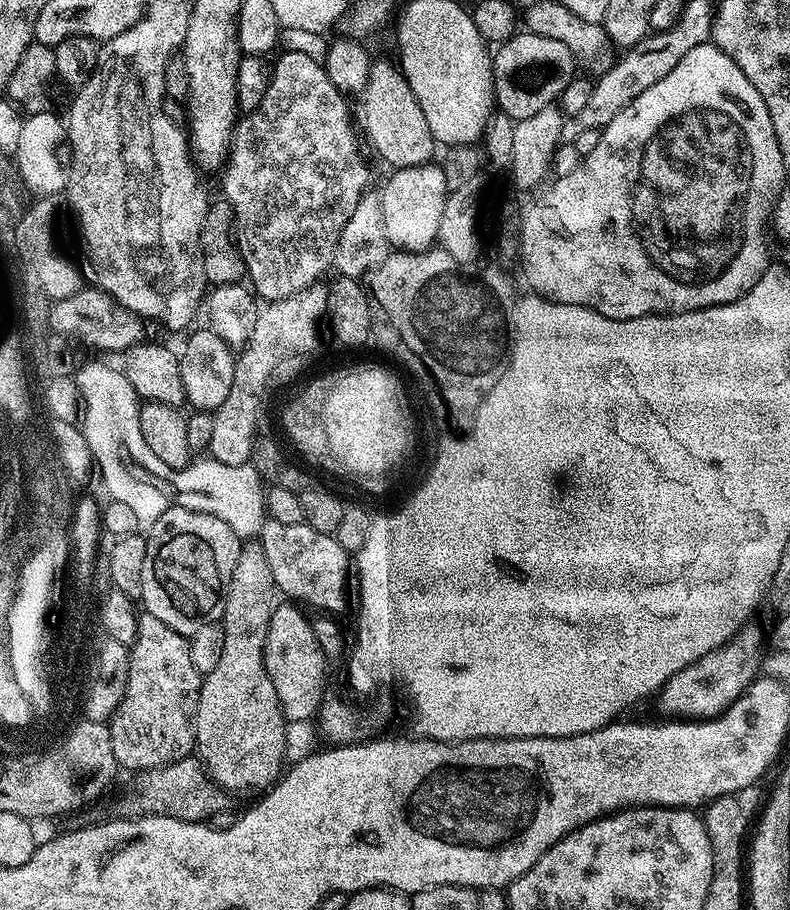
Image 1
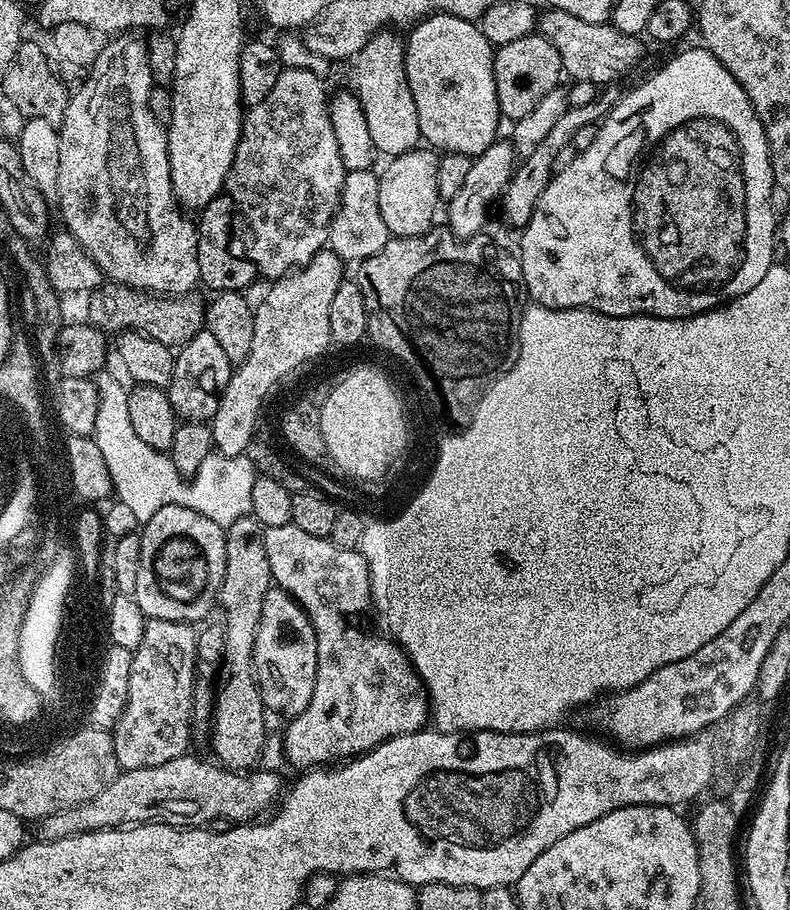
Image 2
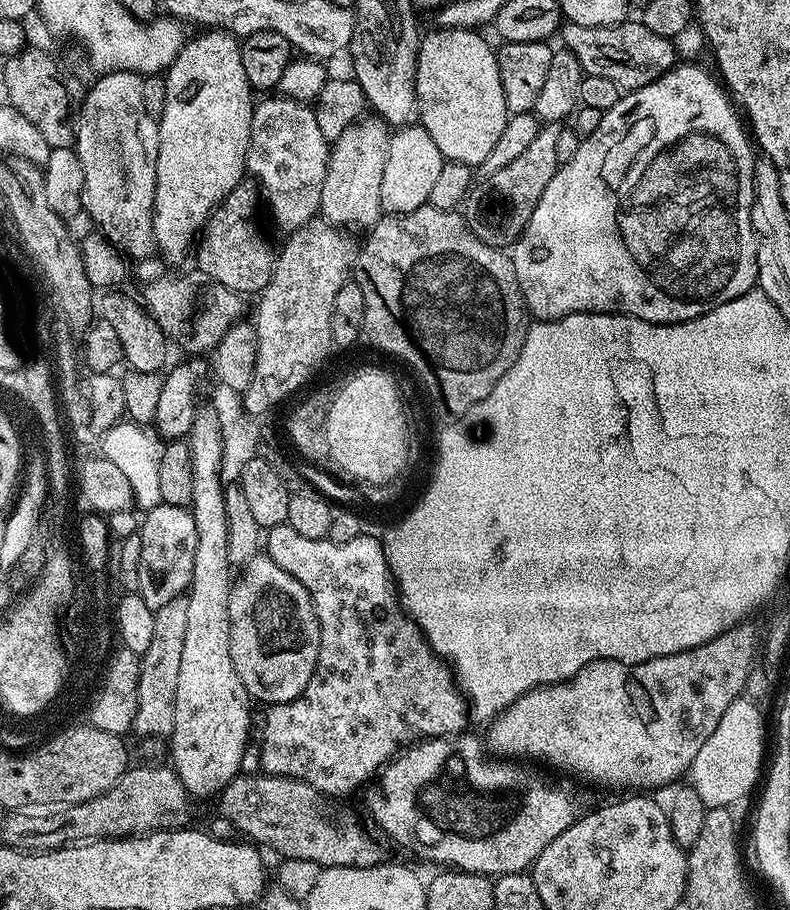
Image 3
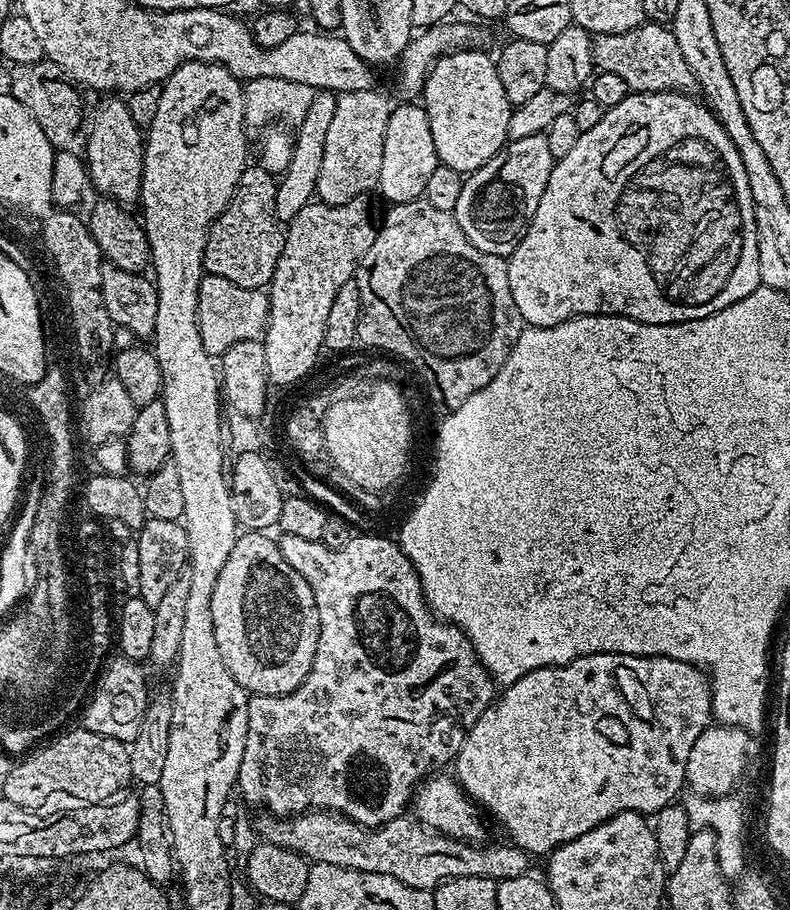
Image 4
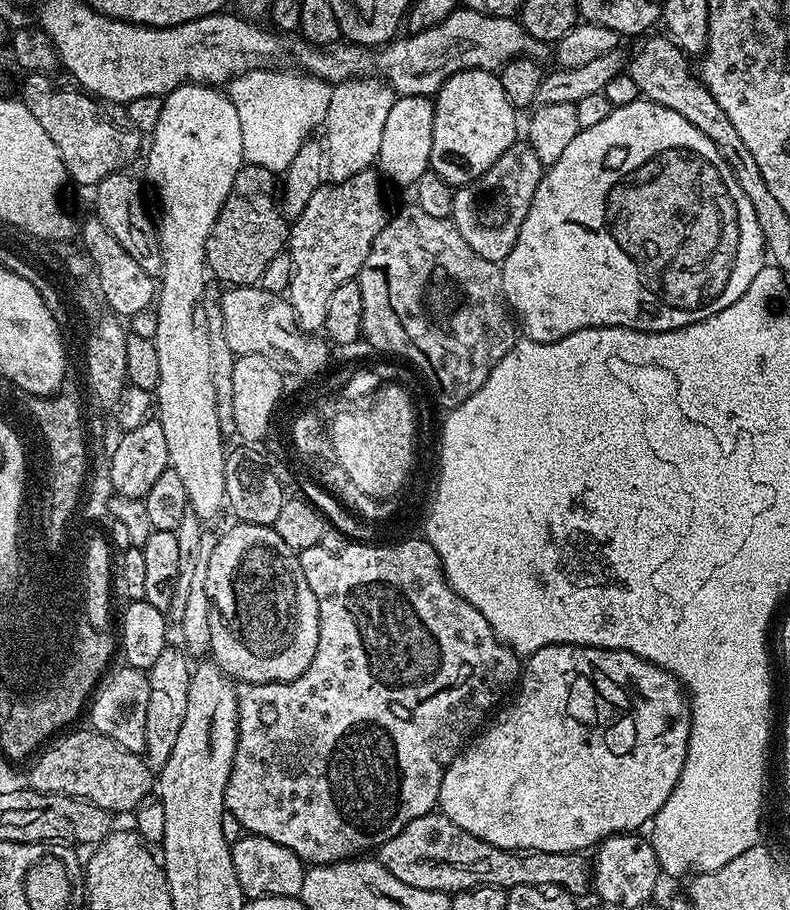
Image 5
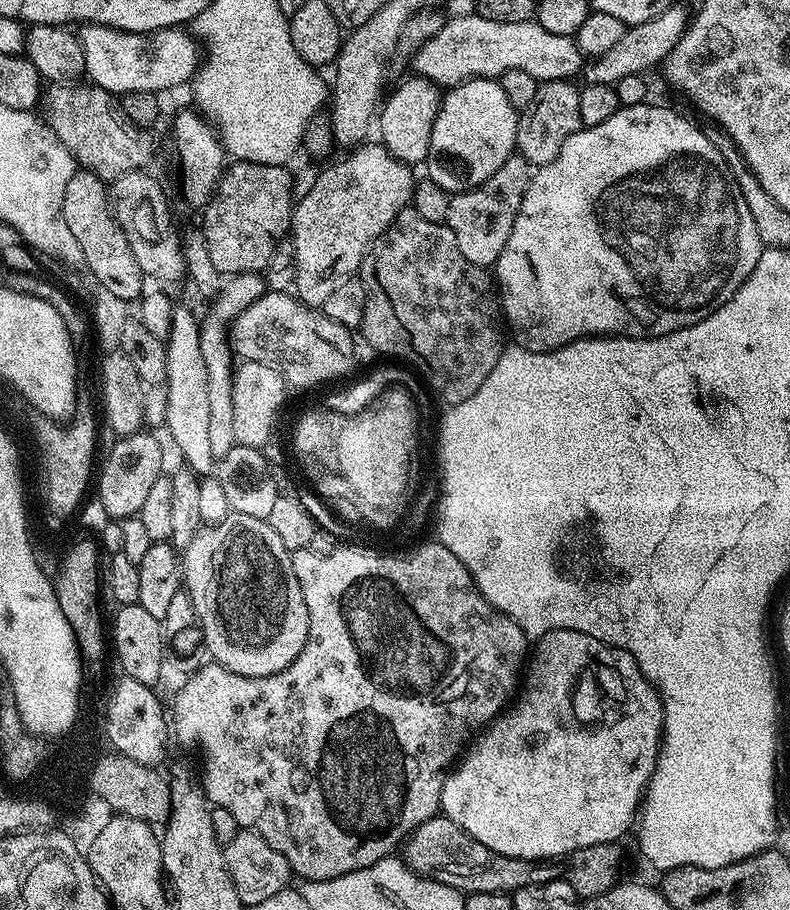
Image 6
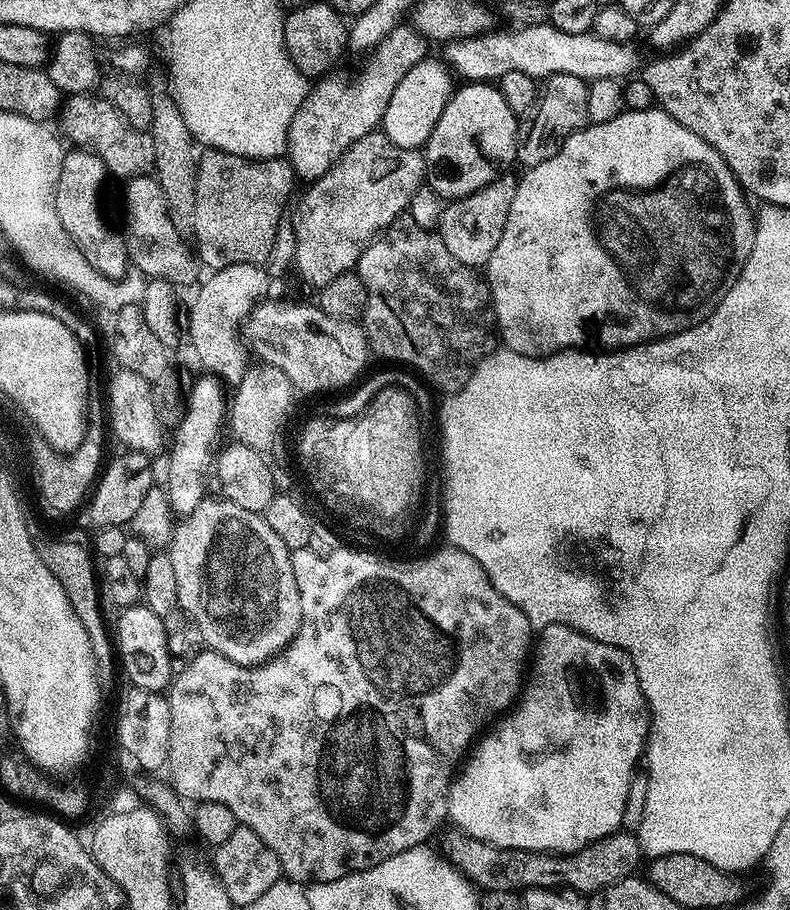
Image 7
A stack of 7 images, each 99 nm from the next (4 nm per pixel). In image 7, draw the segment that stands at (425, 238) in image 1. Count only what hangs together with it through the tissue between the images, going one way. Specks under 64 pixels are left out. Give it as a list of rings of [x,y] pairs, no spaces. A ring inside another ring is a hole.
[[[429,58],[418,62],[414,70],[409,70],[406,78],[398,82],[394,94],[390,94],[390,102],[384,111],[382,131],[394,146],[403,148],[423,149],[428,143],[434,126],[438,126],[438,118],[442,118],[442,110],[450,102],[454,91],[453,73],[447,63],[439,64],[435,58]]]

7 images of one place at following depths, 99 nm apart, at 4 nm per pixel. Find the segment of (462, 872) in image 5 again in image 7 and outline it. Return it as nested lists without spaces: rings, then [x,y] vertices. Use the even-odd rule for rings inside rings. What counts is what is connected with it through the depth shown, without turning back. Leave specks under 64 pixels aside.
[[[627,830],[611,832],[606,838],[596,840],[577,852],[567,854],[549,854],[547,852],[527,852],[517,848],[495,848],[492,844],[483,844],[473,836],[457,835],[457,840],[448,844],[447,859],[451,860],[477,889],[484,892],[520,892],[525,888],[572,888],[581,894],[601,892],[611,884],[627,880],[640,864],[642,853],[640,841]]]

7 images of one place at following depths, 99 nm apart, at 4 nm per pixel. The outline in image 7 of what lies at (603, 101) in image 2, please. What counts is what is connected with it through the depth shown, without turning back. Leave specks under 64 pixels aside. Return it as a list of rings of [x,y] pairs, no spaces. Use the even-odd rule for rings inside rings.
[[[502,174],[482,190],[451,201],[445,207],[438,235],[446,250],[450,250],[458,262],[475,269],[487,265],[490,254],[494,254],[494,246],[502,242],[502,230],[506,230],[506,214],[510,214],[510,202],[514,202],[515,189],[516,180],[508,177],[508,174]]]

